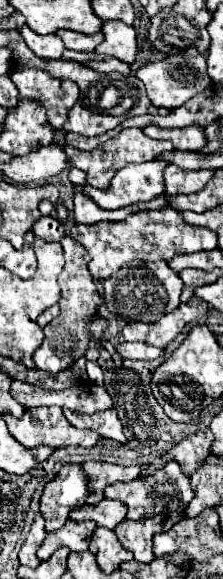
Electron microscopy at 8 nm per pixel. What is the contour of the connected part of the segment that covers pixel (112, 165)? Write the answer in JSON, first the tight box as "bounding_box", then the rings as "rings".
{"bounding_box":[64,128,174,188],"rings":[[[140,128],[122,130],[118,136],[110,138],[108,142],[104,142],[102,146],[98,146],[96,150],[90,150],[90,152],[82,152],[72,146],[64,148],[64,152],[70,158],[70,164],[86,172],[86,180],[92,188],[108,188],[112,176],[130,162],[150,162],[156,156],[160,156],[160,152],[172,152],[172,150],[174,150],[174,144],[170,144],[168,140],[152,140]]]}

